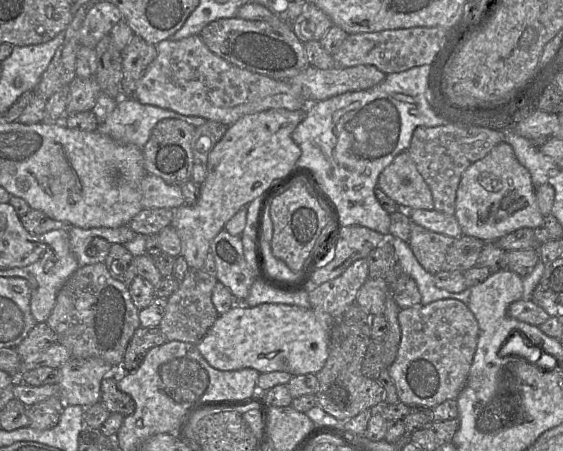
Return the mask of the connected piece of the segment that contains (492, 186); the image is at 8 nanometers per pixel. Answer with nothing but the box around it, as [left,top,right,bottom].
[454,142,544,242]

